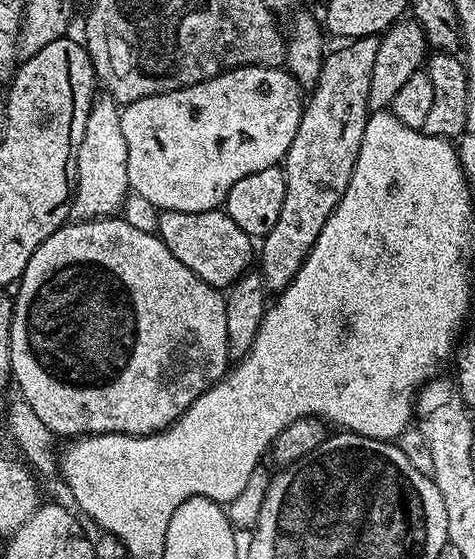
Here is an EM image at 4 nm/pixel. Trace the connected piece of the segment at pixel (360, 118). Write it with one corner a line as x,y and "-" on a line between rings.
367,35
361,39
345,42
337,51
329,50
320,66
320,76
316,86
311,88
306,106
301,110
298,121
298,133
294,133
294,141
290,141
290,149
282,160
286,177
286,197
282,200
282,214
274,229
265,235
258,247
258,270
264,279
265,288
269,292
279,293
291,283
298,273
302,261
308,251
318,241
318,233
322,233
322,225
332,215
332,210
342,199
346,185
350,181
350,173
354,171
354,161
358,159
358,149
362,145
362,133
366,129
369,117
368,94
370,93
370,73
374,73
374,57
378,57
379,38

